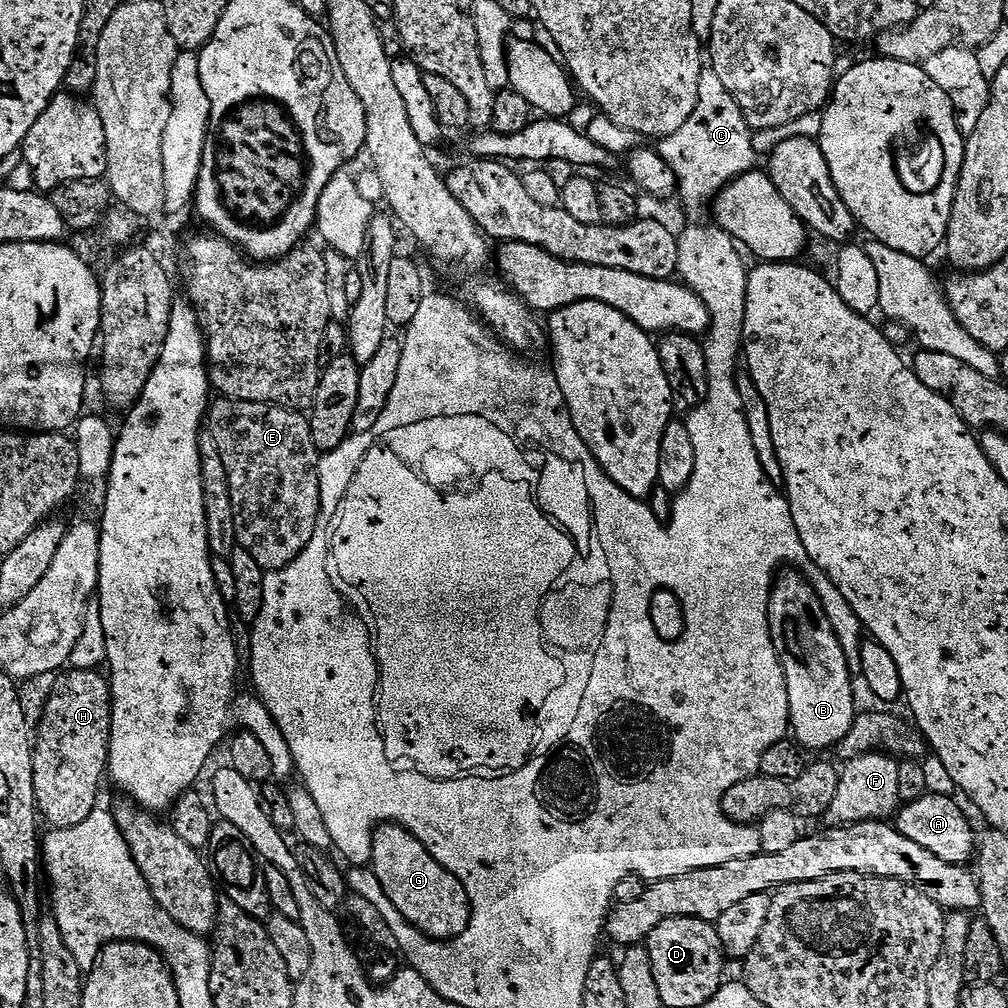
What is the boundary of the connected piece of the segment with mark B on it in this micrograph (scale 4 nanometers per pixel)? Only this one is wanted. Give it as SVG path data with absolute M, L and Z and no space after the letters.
M792 570L789 573L789 576L781 575L772 585L772 599L768 606L768 625L786 678L792 719L790 732L795 743L809 753L810 751L820 752L823 748L832 750L842 738L846 738L846 734L850 734L858 715L856 696L852 693L852 672L848 669L850 661L844 652L844 647L840 644L840 639L836 636L834 623L832 624L827 610L824 609L825 601L823 599L820 601L816 597L815 590L800 577L803 575L799 571Z

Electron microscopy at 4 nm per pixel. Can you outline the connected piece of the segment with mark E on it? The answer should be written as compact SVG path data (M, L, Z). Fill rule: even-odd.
M216 398L211 401L210 407L206 413L206 428L210 433L211 438L214 440L216 446L218 446L218 454L221 455L222 465L225 466L226 478L229 479L229 490L230 498L233 500L233 514L234 514L234 524L236 528L236 541L235 543L239 547L246 550L246 554L250 554L250 558L254 558L254 562L258 562L258 566L264 569L265 573L269 572L280 572L284 568L289 568L297 558L300 557L302 553L306 550L306 546L314 539L317 539L318 532L316 532L316 527L319 526L320 520L322 521L322 513L320 510L320 483L318 482L318 466L320 465L321 453L316 451L314 446L314 438L312 437L312 431L310 430L310 422L308 421L308 416L302 412L291 412L289 408L280 408L276 404L263 404L262 402L242 402L241 400L229 400L227 398Z

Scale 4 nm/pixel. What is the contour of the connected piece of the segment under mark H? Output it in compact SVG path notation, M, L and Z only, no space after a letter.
M72 668L63 674L57 675L55 680L57 692L44 704L44 713L40 716L40 728L38 724L34 732L34 747L32 749L32 757L34 758L34 798L36 799L36 810L41 821L43 821L49 829L79 826L80 823L86 822L86 818L90 818L92 811L101 803L100 783L106 780L106 773L108 771L108 734L112 730L112 690L109 677L105 675L103 671L94 668L90 670Z

